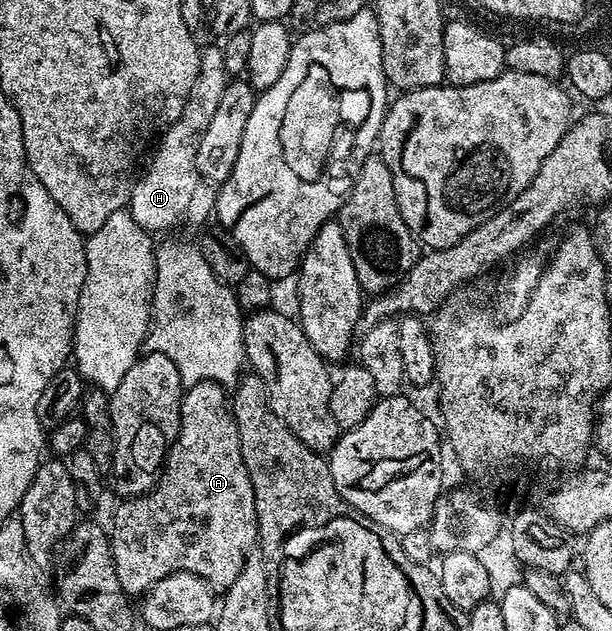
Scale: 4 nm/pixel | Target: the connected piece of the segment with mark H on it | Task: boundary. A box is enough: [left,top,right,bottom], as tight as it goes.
[127,45,229,232]

